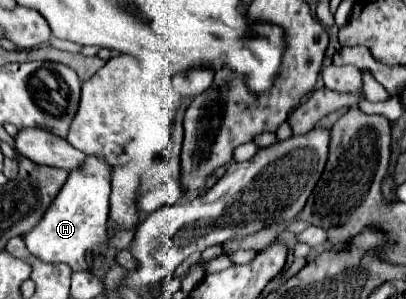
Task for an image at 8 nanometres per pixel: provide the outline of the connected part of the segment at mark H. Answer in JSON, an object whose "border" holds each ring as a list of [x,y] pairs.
{"border":[[[88,157],[80,169],[70,171],[68,181],[56,195],[56,201],[44,213],[42,221],[24,235],[30,253],[48,263],[68,263],[72,271],[84,271],[86,251],[102,253],[106,243],[106,221],[110,213],[110,165],[102,157]]]}

